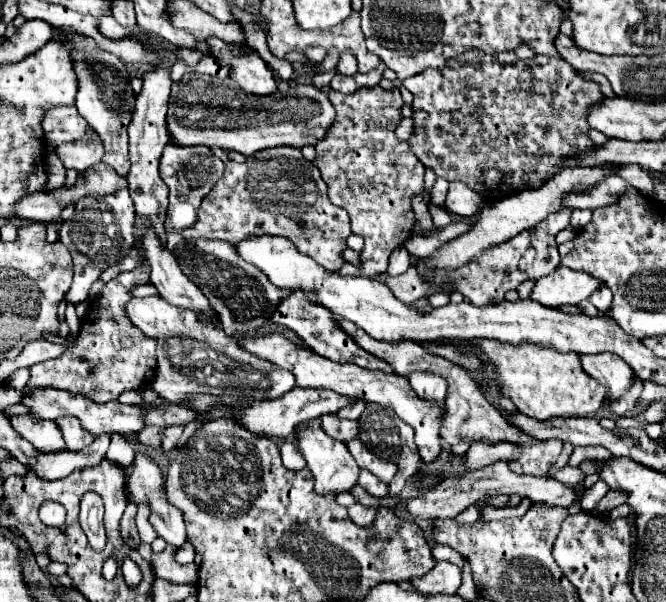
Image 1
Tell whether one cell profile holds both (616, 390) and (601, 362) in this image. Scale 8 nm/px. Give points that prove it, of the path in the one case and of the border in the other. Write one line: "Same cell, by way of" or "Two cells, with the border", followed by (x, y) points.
Same cell, by way of (607, 376)

